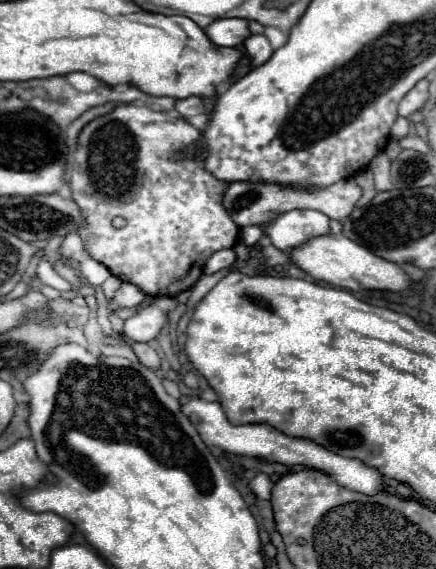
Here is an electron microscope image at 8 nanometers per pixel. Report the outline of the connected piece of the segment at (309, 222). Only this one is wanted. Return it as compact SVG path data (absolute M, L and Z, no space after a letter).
M291 210L279 214L261 230L269 236L275 248L289 250L315 236L329 234L329 218L319 210Z

